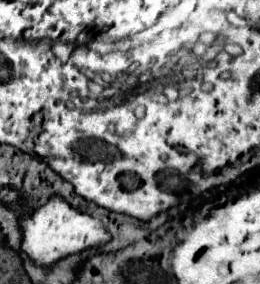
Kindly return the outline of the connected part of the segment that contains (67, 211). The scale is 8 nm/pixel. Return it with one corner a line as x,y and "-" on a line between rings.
58,196
52,198
46,206
34,210
30,218
24,218
22,232
24,232
22,250
40,266
50,266
56,260
62,260
64,256
80,252
84,248
98,248
112,238
98,220
76,212
68,202
64,202

